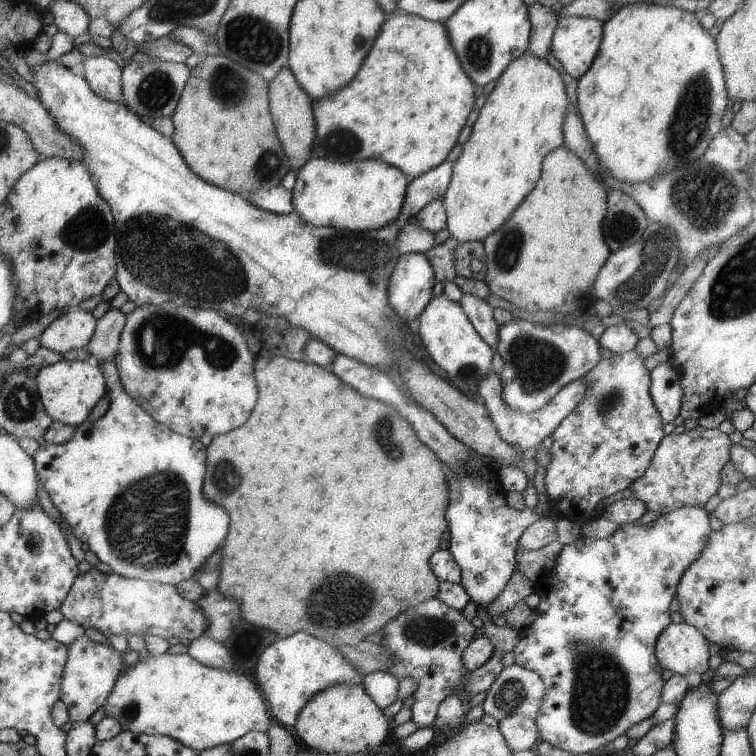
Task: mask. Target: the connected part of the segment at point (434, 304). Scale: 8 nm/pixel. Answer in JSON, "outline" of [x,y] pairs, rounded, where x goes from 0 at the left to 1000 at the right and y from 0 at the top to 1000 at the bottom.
{"outline":[[[586,388],[581,392],[571,390],[552,426],[562,466],[571,479],[589,492],[593,508],[614,525],[630,521],[634,505],[639,505],[639,500],[651,491],[649,478],[656,463],[642,455],[631,443],[607,402],[591,397]]]}

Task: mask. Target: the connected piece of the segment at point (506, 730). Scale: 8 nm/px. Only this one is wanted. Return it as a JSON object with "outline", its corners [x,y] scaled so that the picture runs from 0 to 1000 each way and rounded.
{"outline":[[[673,944],[659,955],[660,968],[676,995],[700,992],[712,981],[712,970],[702,950],[689,944]]]}

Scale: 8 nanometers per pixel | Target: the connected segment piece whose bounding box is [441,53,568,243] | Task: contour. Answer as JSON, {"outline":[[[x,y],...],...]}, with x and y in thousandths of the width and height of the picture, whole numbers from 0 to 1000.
{"outline":[[[692,70],[671,85],[671,90],[657,103],[655,115],[635,140],[620,185],[611,190],[610,205],[599,216],[594,246],[583,262],[590,282],[589,303],[594,307],[594,315],[604,321],[638,321],[642,312],[647,312],[672,291],[676,280],[705,251],[705,243],[710,241],[710,233],[716,228],[718,209],[729,198],[745,192],[742,164],[750,138],[751,130],[739,97],[724,82],[708,77],[705,71]]]}

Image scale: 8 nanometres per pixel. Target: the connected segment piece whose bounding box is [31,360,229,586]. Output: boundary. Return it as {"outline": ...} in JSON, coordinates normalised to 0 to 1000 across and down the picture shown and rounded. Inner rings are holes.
{"outline":[[[148,476],[136,479],[130,487],[136,492],[140,521],[144,521],[144,540],[142,540],[132,553],[112,556],[102,561],[102,565],[97,569],[97,574],[94,574],[94,579],[87,585],[75,589],[58,586],[44,598],[41,606],[50,638],[57,642],[70,671],[74,671],[83,690],[91,696],[91,704],[107,720],[115,720],[118,729],[126,733],[131,743],[138,745],[139,749],[144,749],[148,758],[163,765],[231,775],[242,767],[253,766],[253,762],[269,749],[271,739],[292,722],[292,717],[298,712],[298,704],[303,698],[300,696],[300,680],[295,677],[295,672],[287,669],[287,667],[282,667],[282,664],[276,664],[269,656],[269,651],[266,651],[270,623],[272,622],[272,591],[262,581],[253,582],[253,579],[224,570],[224,566],[218,566],[218,563],[202,557],[202,553],[197,548],[189,545],[163,517],[159,500]]]}

